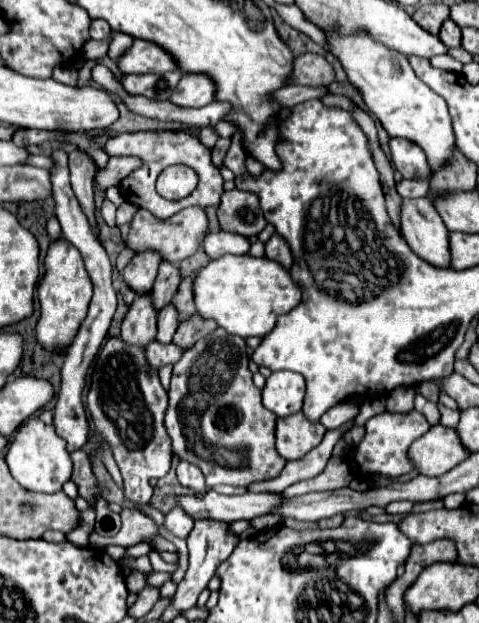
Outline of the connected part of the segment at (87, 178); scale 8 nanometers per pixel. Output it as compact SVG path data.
M72 152L68 158L68 168L70 168L70 182L72 182L72 190L84 210L84 214L88 216L88 222L92 224L92 230L98 236L98 224L94 218L94 174L96 174L96 166L90 158L86 158L80 152Z

